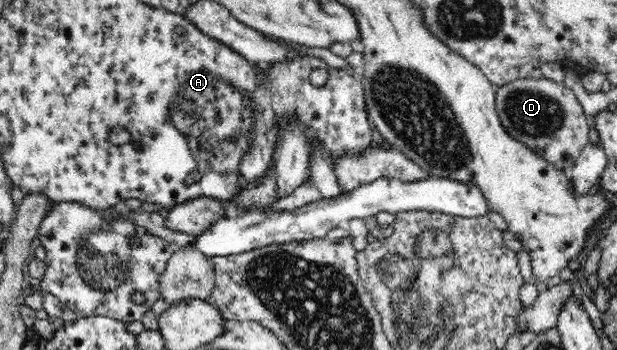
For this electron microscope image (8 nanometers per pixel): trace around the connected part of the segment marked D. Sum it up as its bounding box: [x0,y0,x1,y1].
[496,77,590,169]

